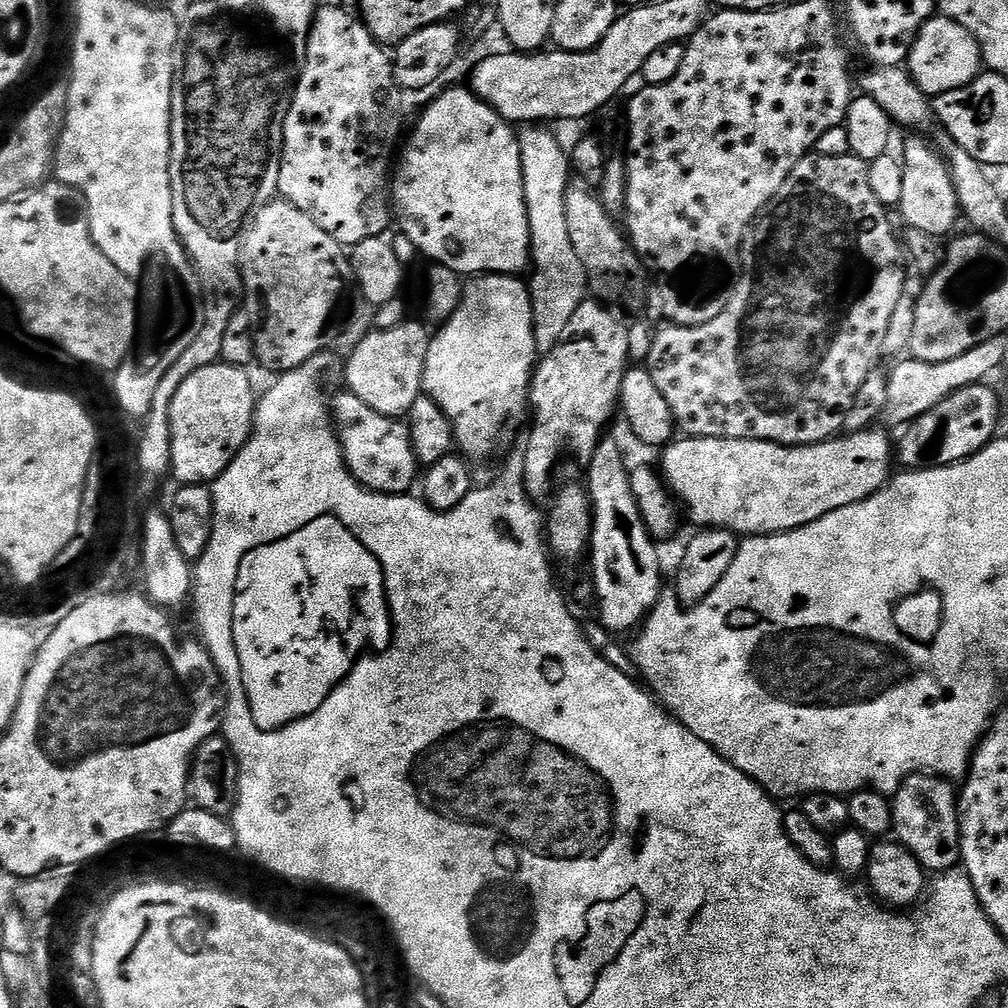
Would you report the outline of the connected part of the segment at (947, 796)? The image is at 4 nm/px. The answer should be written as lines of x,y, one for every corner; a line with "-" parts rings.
927,772
907,776
892,801
892,832
895,839
914,854
925,873
953,871
960,858
960,810
958,788
953,781

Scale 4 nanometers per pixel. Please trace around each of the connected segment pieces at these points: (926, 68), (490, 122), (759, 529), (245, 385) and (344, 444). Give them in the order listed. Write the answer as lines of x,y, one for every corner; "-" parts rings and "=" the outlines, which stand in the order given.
943,14
933,15
922,26
912,43
912,49
908,51
906,70
912,76
912,81
920,87
929,98
935,98
947,91
965,87
982,72
980,58
980,44
958,22
954,22
949,16
=
467,87
448,88
424,113
412,132
412,137
403,145
390,180
390,200
394,205
394,216
400,219
399,231
414,242
417,253
429,256
429,261
435,262
441,268
449,268
452,272
464,278
472,278
477,274
520,274
530,264
530,249
532,235
528,226
528,207
524,201
524,175
522,174
522,158
520,157
520,142
513,125
498,115
485,101
480,100
=
876,431
840,434
821,444
797,448
761,440
680,438
663,449
662,475
668,491
682,505
687,519
689,516
697,524
697,529
728,528
744,538
775,536
777,532
801,528
834,510
842,510
842,506
862,502
888,483
894,472
894,444
891,439
888,441
886,433
=
215,362
216,364
208,364
197,367
196,371
187,373
183,378
184,381
176,388
176,393
170,396
170,405
168,407
168,420
172,423
172,467
171,475
176,475
176,484
183,486
185,484
202,484
205,486
211,485
213,480
216,480
230,466
232,459
244,448
244,443
252,434
252,425
256,418
256,405
258,403
258,392
252,389
252,380
247,375
249,374
243,368
236,368
233,364
225,364
223,362
=
347,390
331,397
330,411
348,472
363,488
370,492
382,492
385,496
403,496
413,491
412,483
418,480
418,461
410,430
403,419
370,410
362,398

